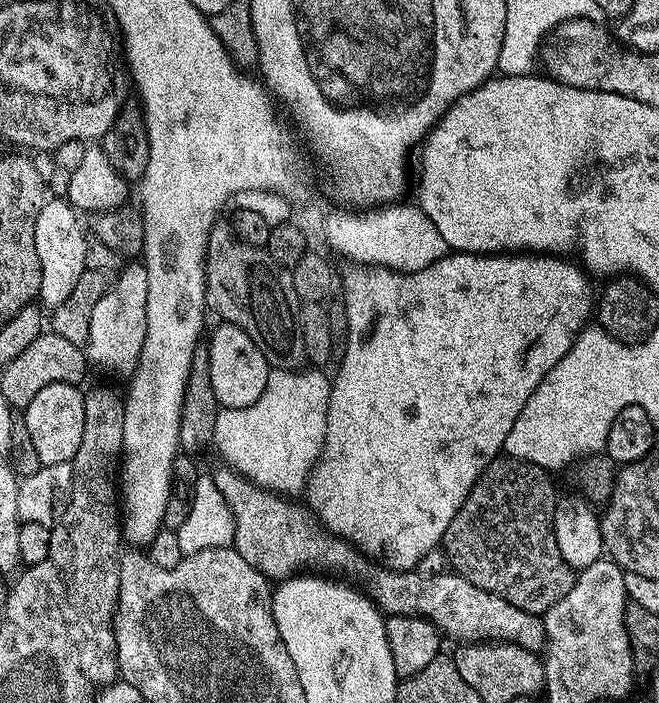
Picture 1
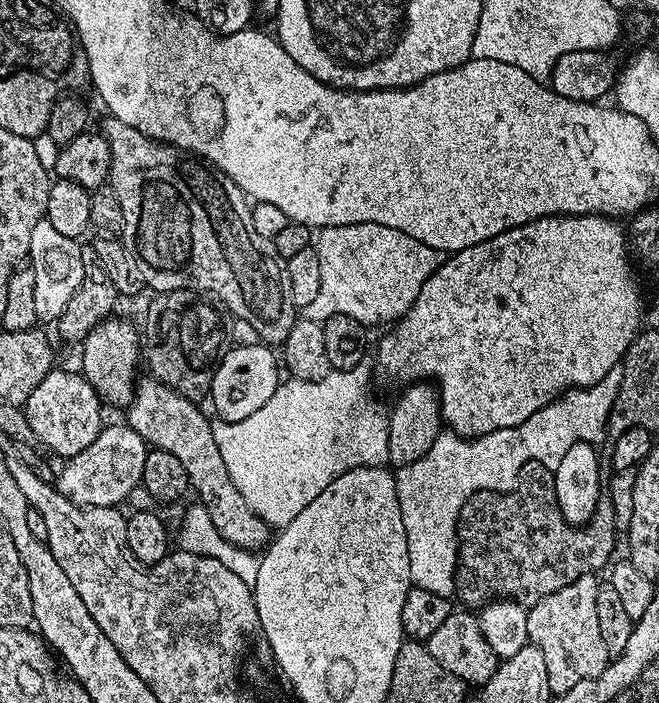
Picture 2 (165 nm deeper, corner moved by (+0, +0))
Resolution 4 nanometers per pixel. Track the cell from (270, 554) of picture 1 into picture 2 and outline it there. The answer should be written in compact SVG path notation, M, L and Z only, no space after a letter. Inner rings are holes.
M153 376L141 377L137 381L135 398L129 404L126 424L152 448L166 450L173 454L186 469L189 487L197 494L197 501L203 505L222 538L248 551L259 551L270 540L270 528L258 518L242 494L238 493L222 459L221 450L214 439L213 423L207 419L195 401L178 394L168 384Z

